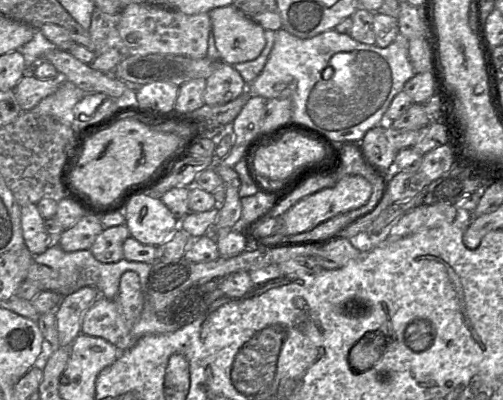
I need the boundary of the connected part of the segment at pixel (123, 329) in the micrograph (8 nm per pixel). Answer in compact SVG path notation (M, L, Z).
M126 271L121 276L117 297L107 299L99 296L95 303L85 312L82 318L81 333L103 338L121 352L124 352L136 343L133 340L132 328L139 320L143 308L144 298L139 277L133 271Z

